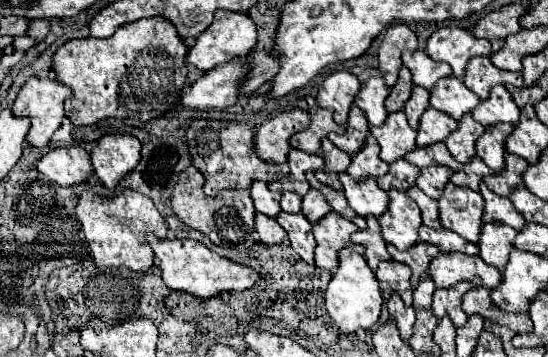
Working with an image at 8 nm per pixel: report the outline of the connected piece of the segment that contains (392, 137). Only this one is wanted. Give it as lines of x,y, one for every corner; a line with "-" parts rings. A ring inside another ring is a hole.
402,110
388,114
386,122
378,128
372,128
370,134
378,140
382,148
380,158
388,164
396,162
398,158
404,158
404,154
416,148
416,130
410,128

